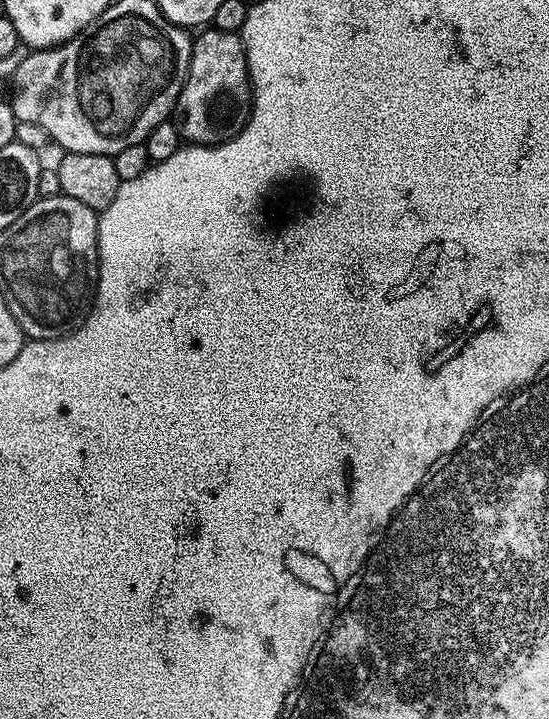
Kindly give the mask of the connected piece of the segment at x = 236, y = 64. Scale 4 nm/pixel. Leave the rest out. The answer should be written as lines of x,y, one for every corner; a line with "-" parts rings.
208,26
193,39
188,77
178,101
180,135
192,144
215,146
232,139
240,131
250,108
248,63
244,41
237,33

